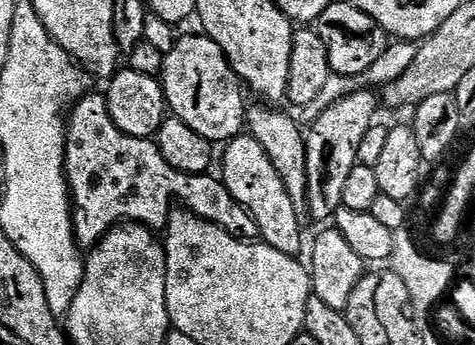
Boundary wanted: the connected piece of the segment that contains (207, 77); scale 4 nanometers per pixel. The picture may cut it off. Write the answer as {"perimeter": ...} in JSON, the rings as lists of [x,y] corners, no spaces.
{"perimeter":[[[197,33],[180,39],[171,50],[165,51],[166,59],[160,75],[162,90],[166,94],[166,104],[173,117],[184,120],[184,124],[188,124],[188,128],[200,132],[200,136],[204,136],[211,144],[225,144],[243,133],[246,126],[248,102],[242,99],[244,86],[238,73],[231,68],[230,59],[220,48],[220,44],[216,44],[211,38],[206,37],[205,33]]]}

